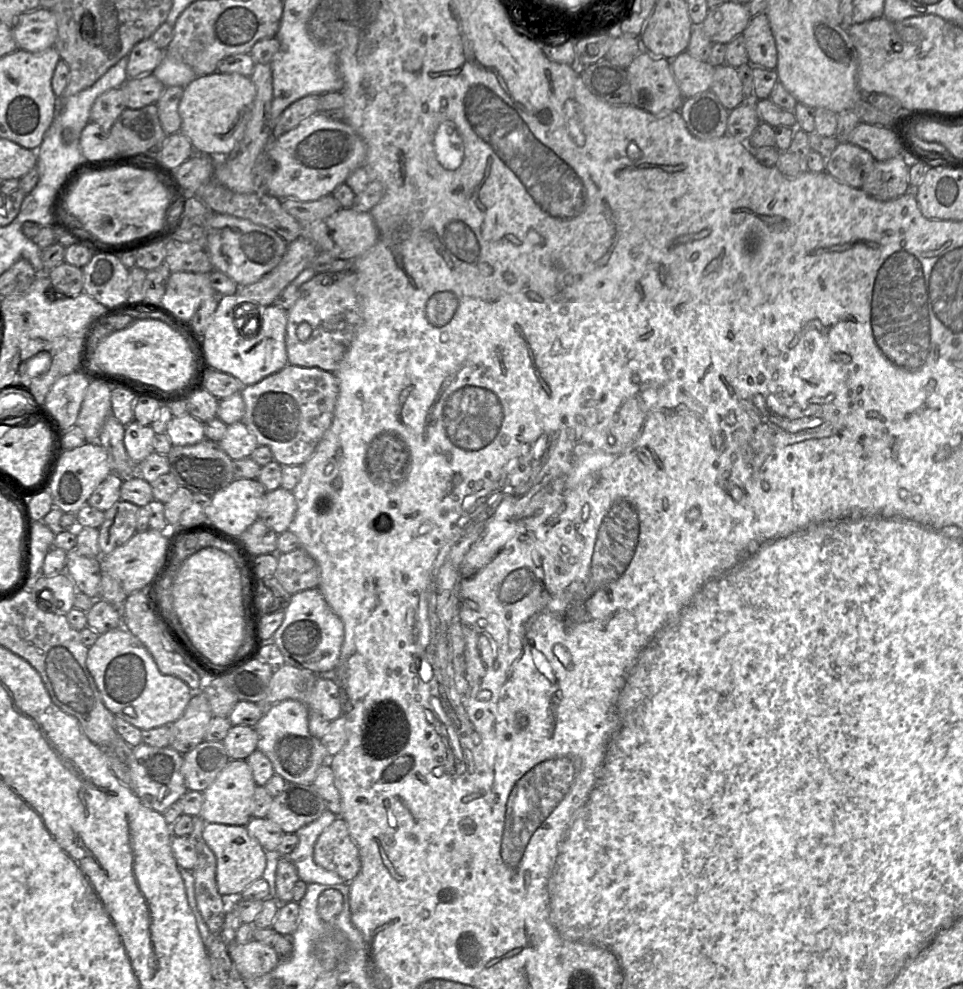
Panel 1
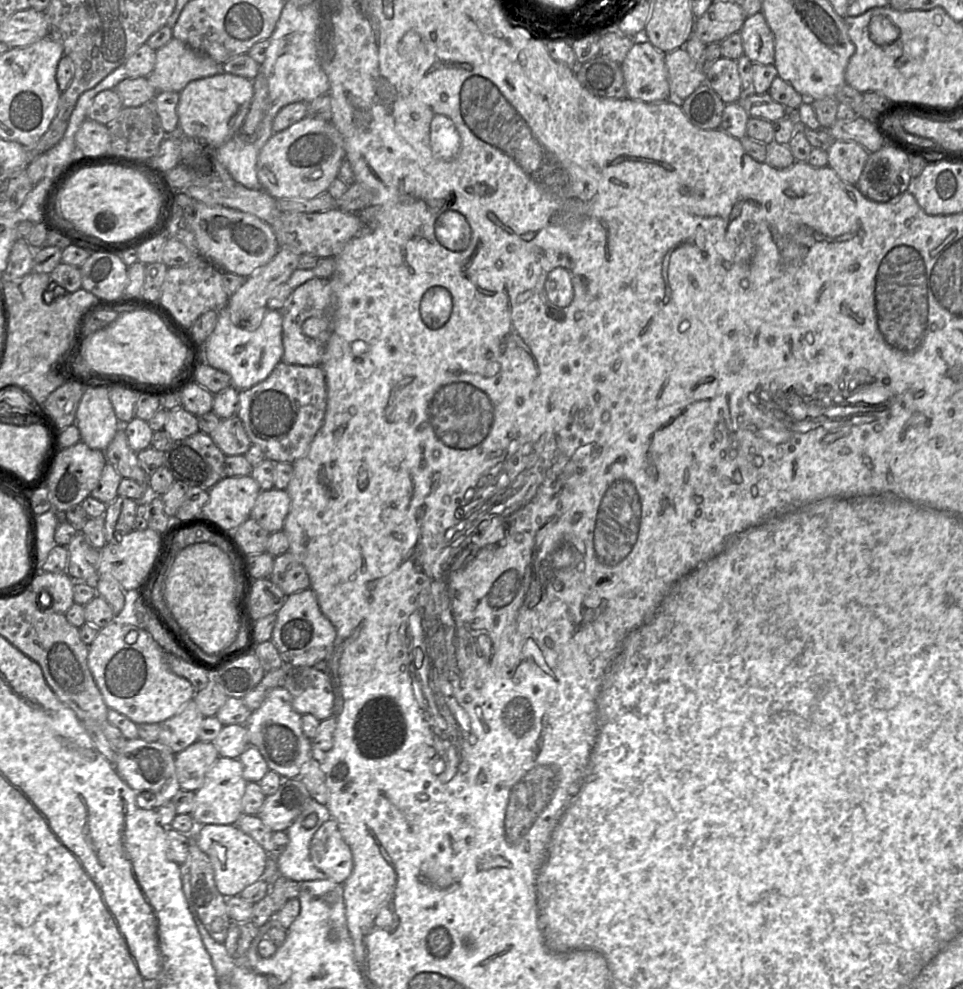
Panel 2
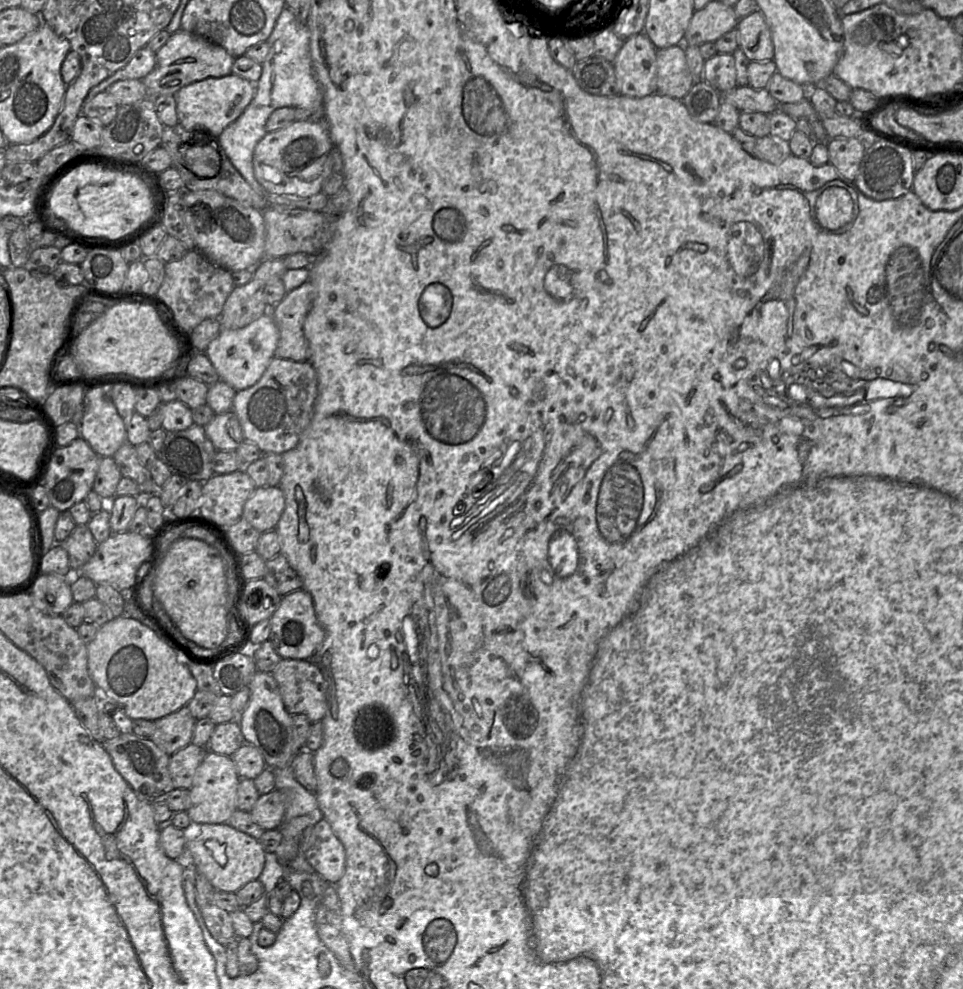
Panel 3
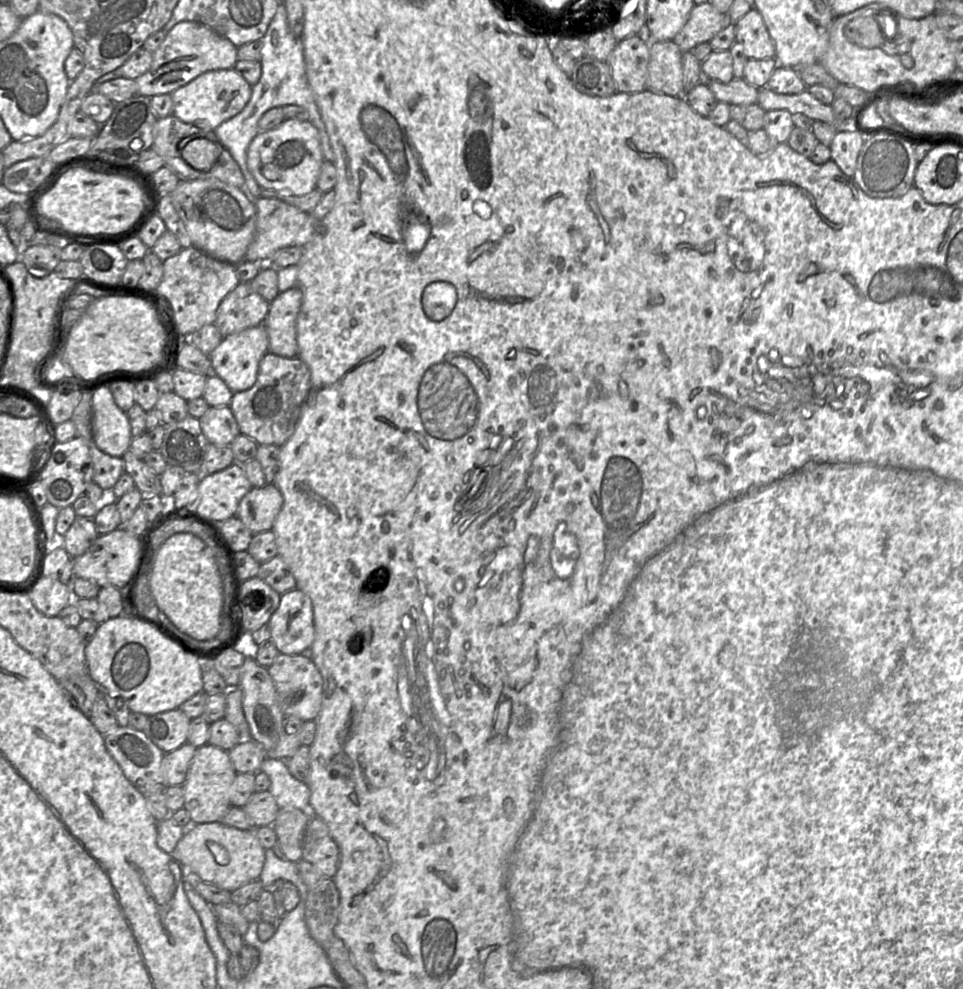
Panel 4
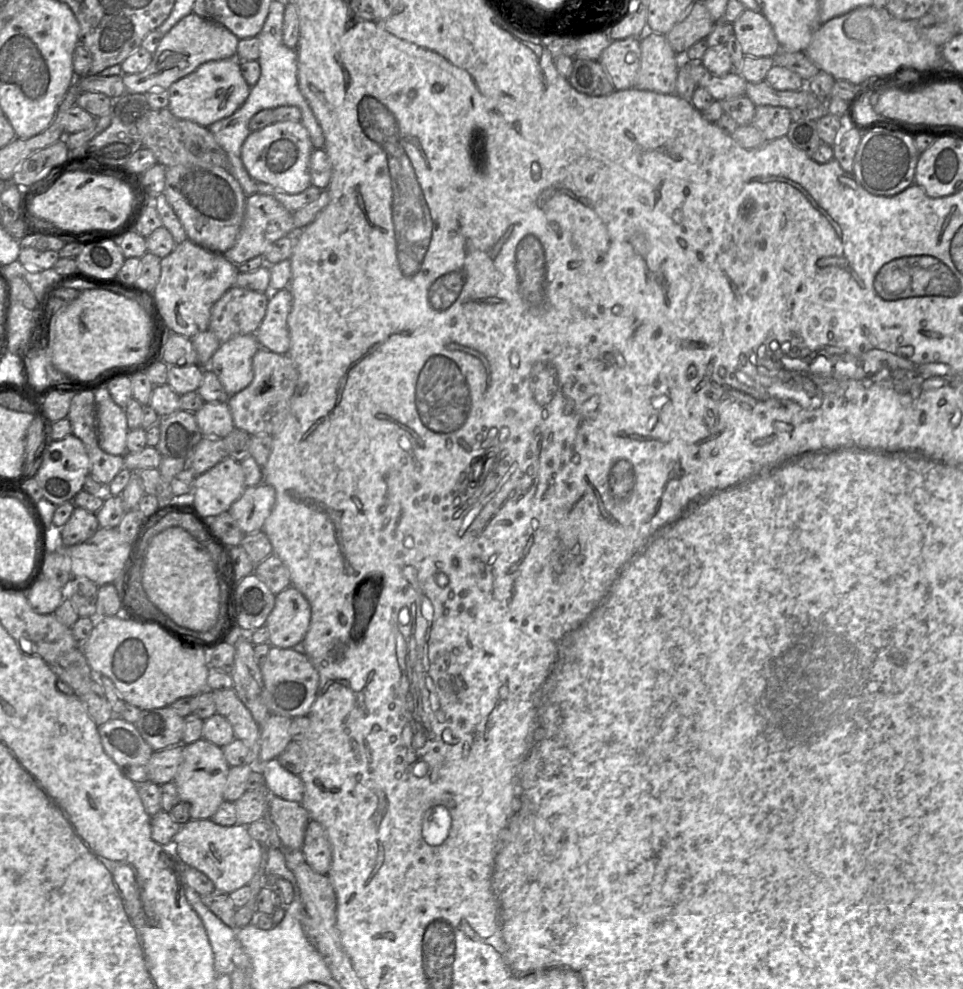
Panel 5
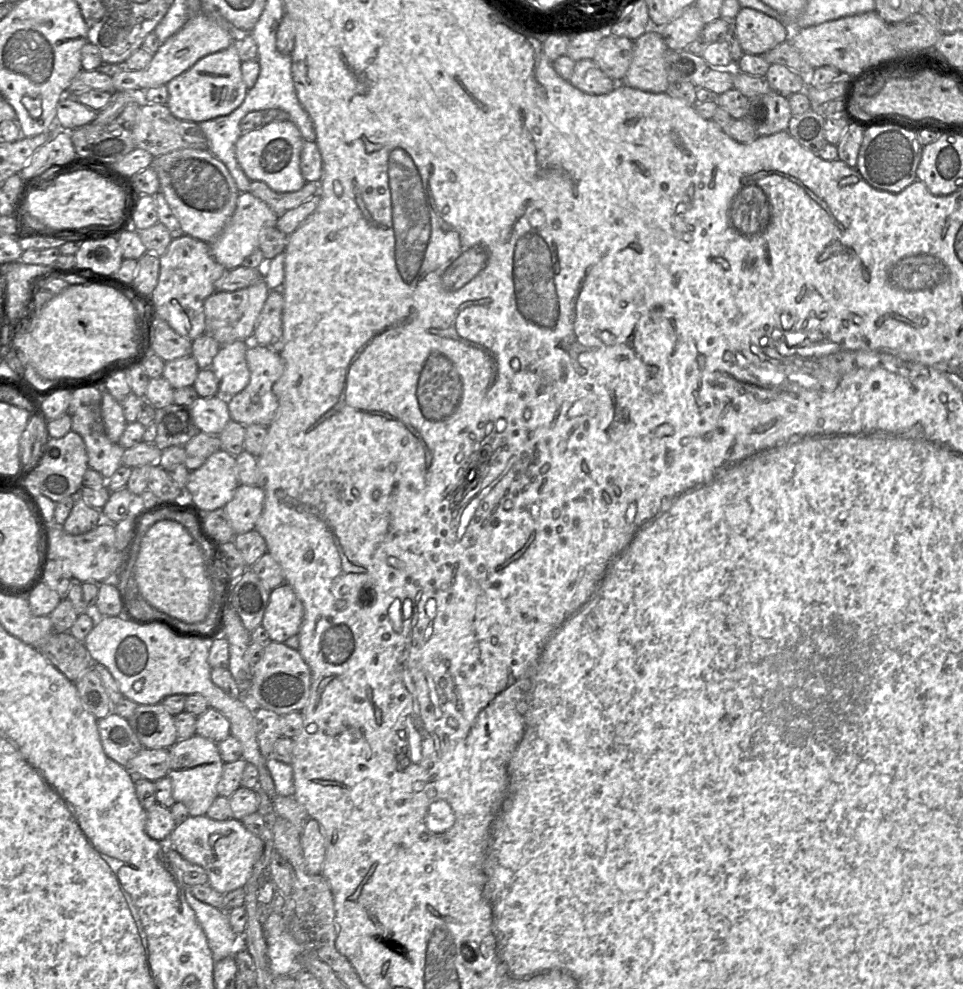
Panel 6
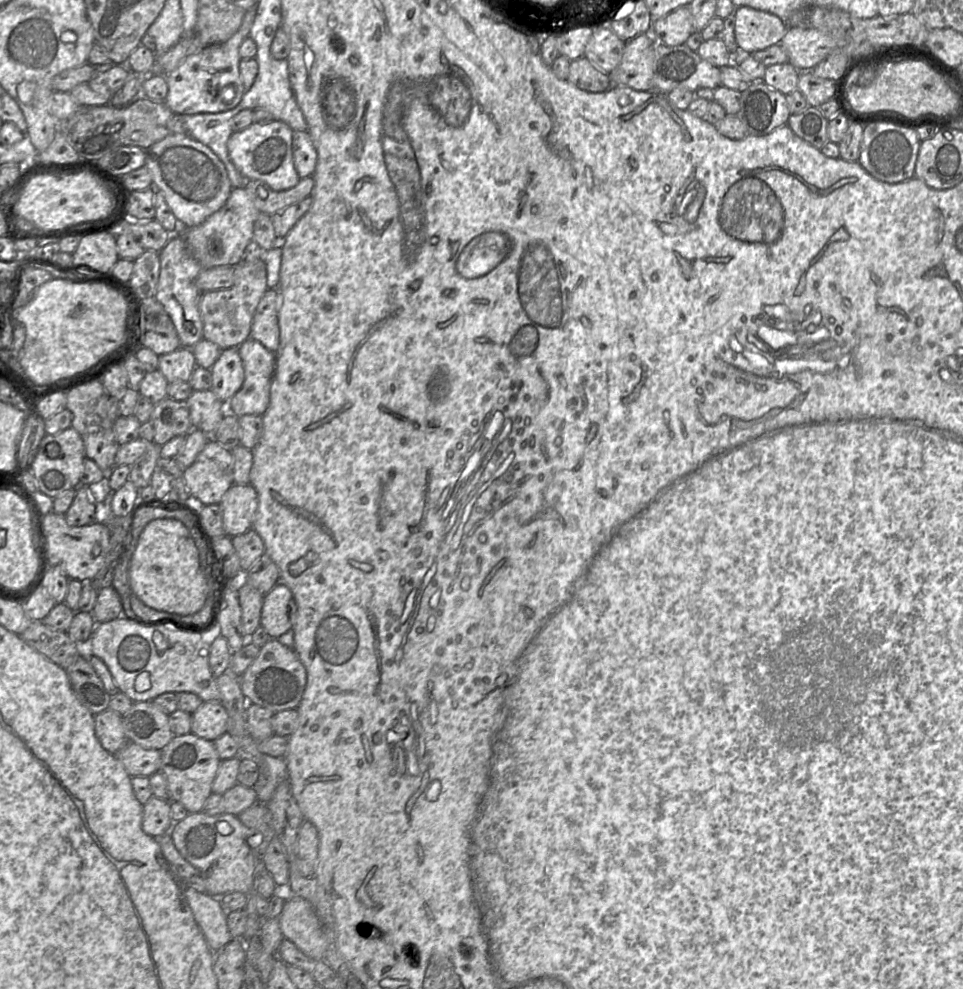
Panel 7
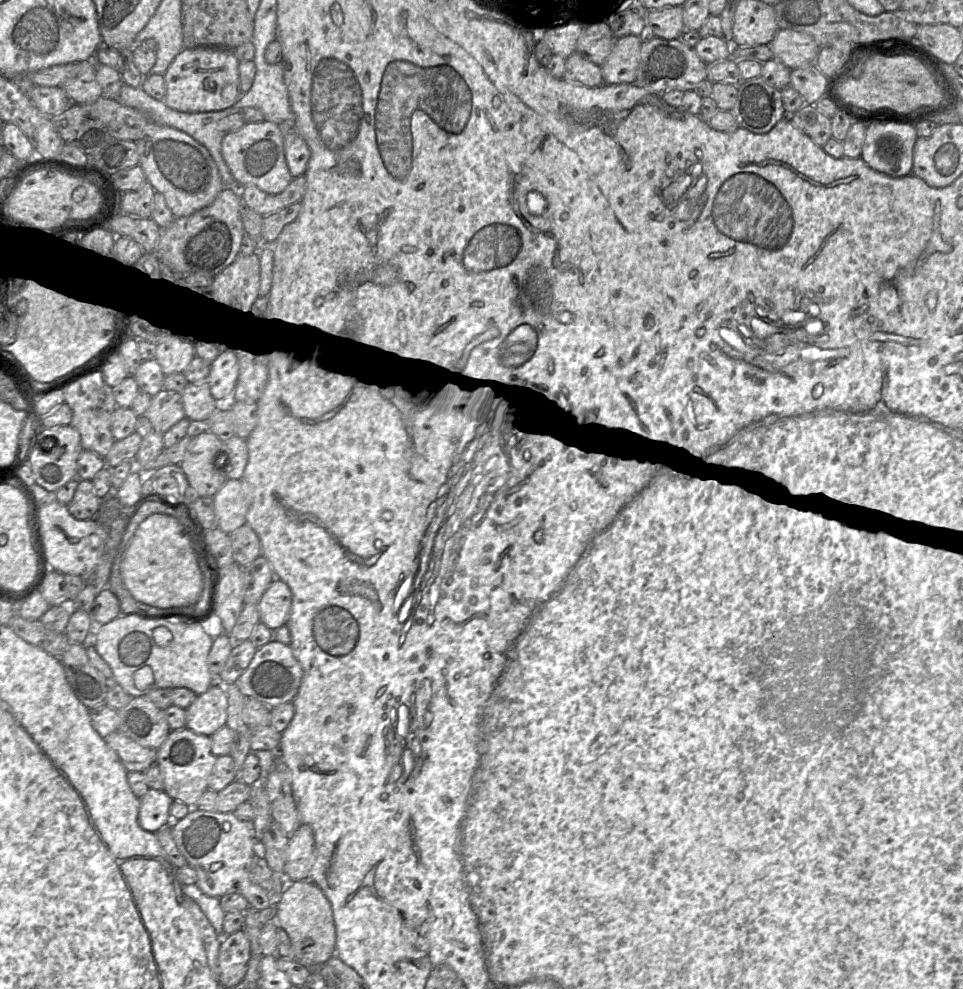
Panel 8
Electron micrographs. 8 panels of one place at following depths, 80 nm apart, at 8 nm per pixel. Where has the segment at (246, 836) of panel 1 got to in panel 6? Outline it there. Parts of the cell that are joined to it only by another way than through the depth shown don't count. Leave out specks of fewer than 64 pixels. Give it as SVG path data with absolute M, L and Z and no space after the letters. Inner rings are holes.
M207 815L189 816L176 824L168 846L174 848L187 861L202 867L208 876L208 884L221 894L243 888L260 855L260 841L235 818L218 821Z

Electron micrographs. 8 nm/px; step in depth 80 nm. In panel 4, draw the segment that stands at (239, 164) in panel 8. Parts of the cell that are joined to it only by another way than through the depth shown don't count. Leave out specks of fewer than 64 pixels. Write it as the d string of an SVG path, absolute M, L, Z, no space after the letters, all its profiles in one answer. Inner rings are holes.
M285 119L276 128L260 131L247 149L248 169L262 189L296 196L306 195L317 188L323 161L319 132L308 120Z

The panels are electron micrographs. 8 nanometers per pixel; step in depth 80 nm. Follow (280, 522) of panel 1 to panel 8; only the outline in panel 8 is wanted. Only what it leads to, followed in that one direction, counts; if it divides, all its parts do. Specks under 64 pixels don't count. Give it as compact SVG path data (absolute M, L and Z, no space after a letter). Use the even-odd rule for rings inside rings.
M227 479L212 496L217 527L227 534L246 524L251 491L242 479Z

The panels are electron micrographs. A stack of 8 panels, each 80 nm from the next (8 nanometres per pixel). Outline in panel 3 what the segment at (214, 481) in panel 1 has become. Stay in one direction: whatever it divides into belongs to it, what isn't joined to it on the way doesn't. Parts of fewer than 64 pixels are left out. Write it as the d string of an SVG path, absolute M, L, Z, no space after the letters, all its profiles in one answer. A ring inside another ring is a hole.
M194 423L187 429L167 432L163 447L157 454L172 474L185 477L188 480L205 482L214 475L212 459L216 451L204 430L204 426Z

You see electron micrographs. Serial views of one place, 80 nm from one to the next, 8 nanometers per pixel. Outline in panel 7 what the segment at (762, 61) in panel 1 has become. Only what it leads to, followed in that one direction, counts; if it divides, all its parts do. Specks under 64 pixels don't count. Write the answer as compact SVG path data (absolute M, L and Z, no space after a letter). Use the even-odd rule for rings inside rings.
M749 6L735 9L735 36L741 54L753 54L780 44L788 25L778 16Z

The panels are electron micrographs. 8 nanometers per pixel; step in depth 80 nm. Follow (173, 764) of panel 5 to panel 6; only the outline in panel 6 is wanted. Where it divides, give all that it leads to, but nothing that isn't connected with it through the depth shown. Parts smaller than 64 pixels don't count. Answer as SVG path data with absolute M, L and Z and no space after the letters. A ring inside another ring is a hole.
M142 748L125 768L135 777L155 782L167 775L169 751L168 749Z

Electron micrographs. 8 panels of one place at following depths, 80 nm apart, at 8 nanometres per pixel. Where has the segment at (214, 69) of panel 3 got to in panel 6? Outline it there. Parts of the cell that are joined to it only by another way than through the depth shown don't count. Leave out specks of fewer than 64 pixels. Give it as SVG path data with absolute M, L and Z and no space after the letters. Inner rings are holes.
M204 13L191 16L184 26L174 35L163 42L150 64L143 70L128 70L123 68L121 72L112 76L115 91L129 93L143 93L146 89L160 85L167 85L173 78L190 69L198 60L206 55L224 50L232 45L240 35L235 29L222 28L215 20Z

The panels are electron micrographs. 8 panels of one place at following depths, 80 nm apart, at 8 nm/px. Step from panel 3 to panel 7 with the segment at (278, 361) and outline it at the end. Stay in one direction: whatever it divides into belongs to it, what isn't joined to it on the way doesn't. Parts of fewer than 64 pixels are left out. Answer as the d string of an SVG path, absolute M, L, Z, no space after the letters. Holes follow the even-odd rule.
M251 337L237 350L243 363L244 381L226 403L226 410L237 417L246 414L263 415L270 403L275 353Z

